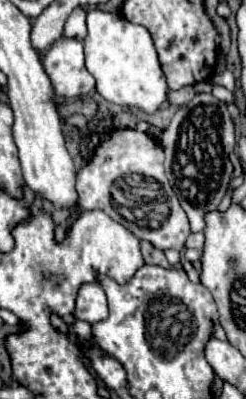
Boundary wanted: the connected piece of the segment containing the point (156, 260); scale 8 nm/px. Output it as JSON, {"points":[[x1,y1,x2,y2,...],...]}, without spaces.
{"points":[[140,242,140,244,142,244,142,254,144,254,144,260,146,260,148,264,162,266,162,268,170,268,170,264,168,264,168,260,166,260,166,256,164,256,164,252,162,252,162,250,158,250,158,248,150,246,148,242]]}

